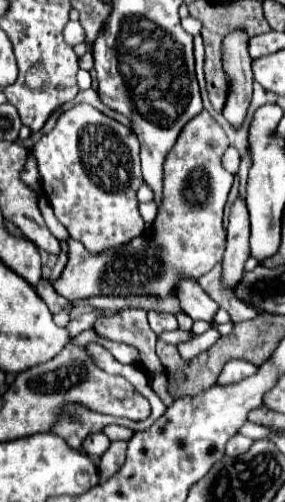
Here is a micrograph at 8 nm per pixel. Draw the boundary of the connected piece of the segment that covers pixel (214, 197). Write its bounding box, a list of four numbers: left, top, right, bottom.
[40,109,234,301]

